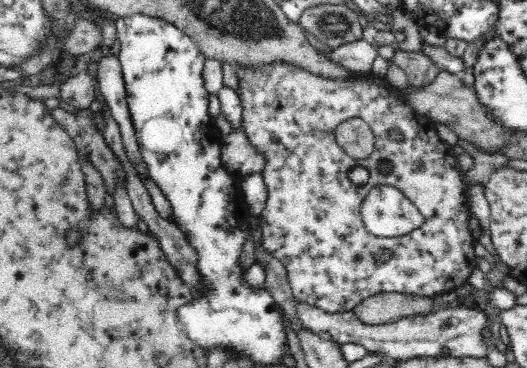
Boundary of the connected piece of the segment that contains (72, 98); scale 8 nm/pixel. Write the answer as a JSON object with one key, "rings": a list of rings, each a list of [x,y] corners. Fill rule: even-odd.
{"rings":[[[81,71],[76,77],[62,83],[60,101],[71,110],[89,109],[90,103],[98,96],[93,73]]]}

